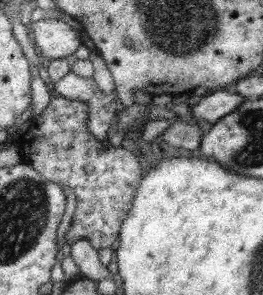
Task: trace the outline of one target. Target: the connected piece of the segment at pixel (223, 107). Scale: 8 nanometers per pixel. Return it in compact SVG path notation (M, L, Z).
M221 89L208 92L191 108L191 120L197 123L204 136L223 116L237 110L241 106L243 96L229 94Z

